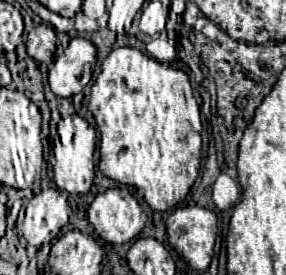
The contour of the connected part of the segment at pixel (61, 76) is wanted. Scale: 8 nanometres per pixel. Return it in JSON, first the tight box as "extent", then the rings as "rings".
{"extent":[48,39,96,97],"rings":[[[72,39],[70,45],[64,49],[64,53],[56,59],[56,63],[50,67],[48,85],[56,97],[72,97],[80,93],[92,78],[92,65],[96,63],[96,47],[86,39]]]}

